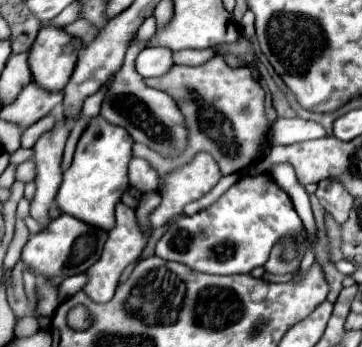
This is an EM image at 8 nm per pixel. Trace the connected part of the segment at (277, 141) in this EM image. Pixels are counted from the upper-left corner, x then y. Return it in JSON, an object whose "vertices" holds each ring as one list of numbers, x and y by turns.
{"vertices":[[276,119,272,125,274,131,274,145,290,145,290,143,300,143,308,139,320,139,326,137,326,131,320,123,316,121,304,121,304,119]]}

